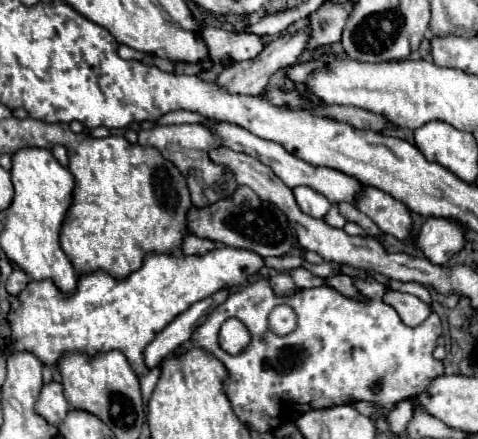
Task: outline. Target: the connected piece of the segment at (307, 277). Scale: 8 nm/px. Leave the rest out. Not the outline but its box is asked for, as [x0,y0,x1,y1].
[290,268,328,288]

